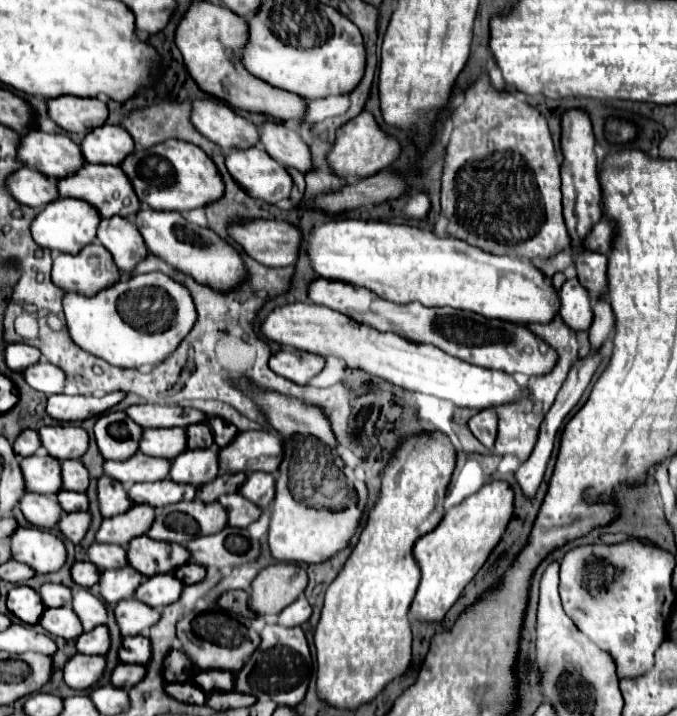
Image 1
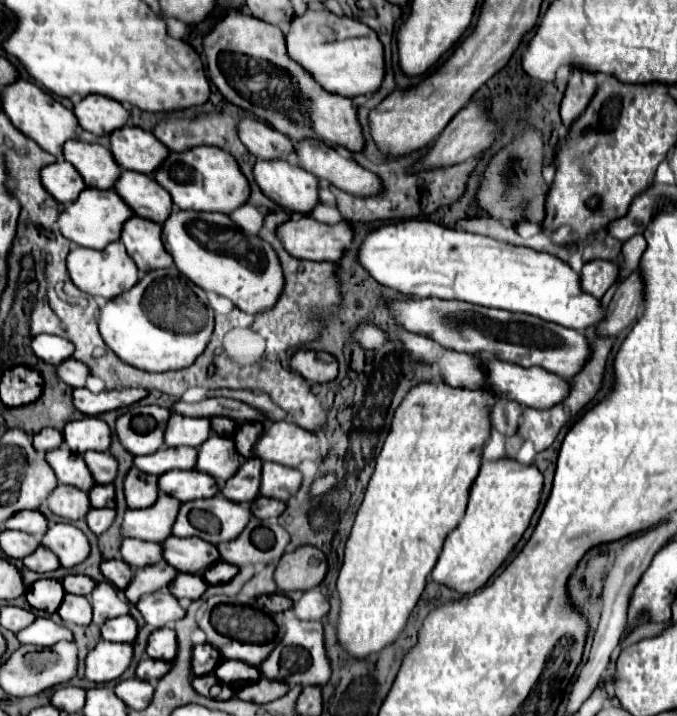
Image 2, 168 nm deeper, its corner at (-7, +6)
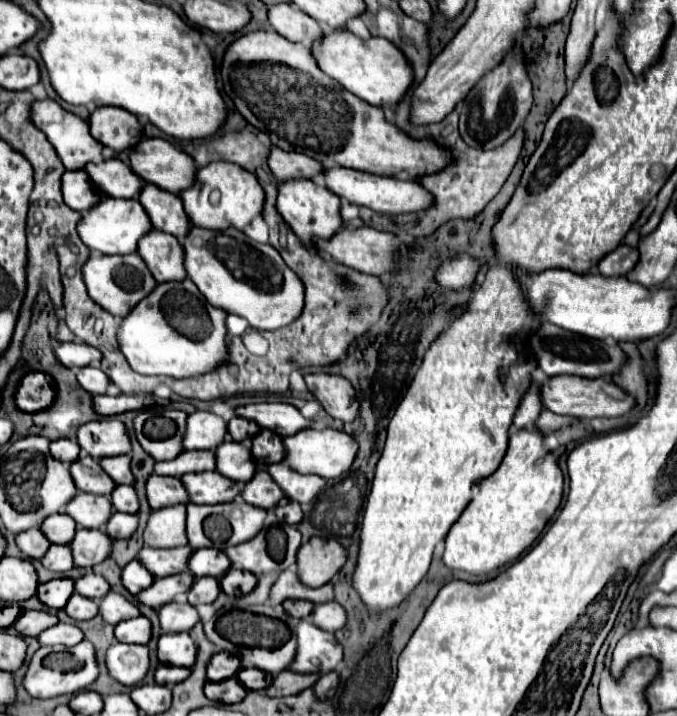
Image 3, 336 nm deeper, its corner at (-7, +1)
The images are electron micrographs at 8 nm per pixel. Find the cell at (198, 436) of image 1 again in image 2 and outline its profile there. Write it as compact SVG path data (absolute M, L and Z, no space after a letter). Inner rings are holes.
M212 418L212 430L220 436L234 436L238 428L238 422L236 420L230 420L230 418Z

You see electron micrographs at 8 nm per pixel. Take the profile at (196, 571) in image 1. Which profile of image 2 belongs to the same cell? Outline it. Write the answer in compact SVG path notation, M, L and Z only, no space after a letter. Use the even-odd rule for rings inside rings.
M220 560L218 564L206 568L204 578L208 580L208 584L222 584L222 582L230 582L236 574L238 574L238 568L234 564L224 564Z

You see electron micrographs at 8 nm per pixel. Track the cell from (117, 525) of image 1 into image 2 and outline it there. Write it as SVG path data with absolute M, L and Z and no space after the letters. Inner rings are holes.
M164 494L156 500L156 504L140 510L128 510L122 522L122 536L150 540L150 542L164 542L172 536L172 526L176 522L180 510L180 502Z

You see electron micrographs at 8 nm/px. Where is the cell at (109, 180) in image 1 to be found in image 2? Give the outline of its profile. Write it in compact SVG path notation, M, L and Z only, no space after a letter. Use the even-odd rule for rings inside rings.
M122 170L114 190L124 198L136 216L162 224L162 220L166 220L172 212L170 194L148 174Z

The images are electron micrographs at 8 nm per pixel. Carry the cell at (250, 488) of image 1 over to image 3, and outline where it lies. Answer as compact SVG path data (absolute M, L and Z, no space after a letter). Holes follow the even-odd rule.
M284 461L268 465L268 473L280 485L286 499L296 501L300 505L310 503L316 497L316 493L320 491L320 487L324 485L322 477L318 477L318 475L300 475L300 473L292 471Z

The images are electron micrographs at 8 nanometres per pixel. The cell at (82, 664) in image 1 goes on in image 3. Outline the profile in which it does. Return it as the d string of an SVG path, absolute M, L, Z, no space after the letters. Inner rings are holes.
M114 643L106 651L108 675L122 685L136 685L148 671L148 647Z

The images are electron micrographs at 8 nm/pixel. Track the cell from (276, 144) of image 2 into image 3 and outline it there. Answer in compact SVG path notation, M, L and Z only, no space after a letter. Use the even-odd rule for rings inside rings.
M276 145L270 147L268 167L274 173L274 177L280 181L296 179L296 177L308 177L310 179L314 173L322 171L322 165L318 161L314 161L312 157L304 157L302 153L284 151Z

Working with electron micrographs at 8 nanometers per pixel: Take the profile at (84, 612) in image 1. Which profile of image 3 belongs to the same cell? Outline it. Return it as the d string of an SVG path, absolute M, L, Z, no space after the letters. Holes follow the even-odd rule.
M110 591L108 595L104 595L98 601L98 609L100 609L102 619L110 625L116 625L116 623L126 621L126 619L134 619L140 615L136 605L132 605L130 601L126 601L122 595L118 595L114 591Z

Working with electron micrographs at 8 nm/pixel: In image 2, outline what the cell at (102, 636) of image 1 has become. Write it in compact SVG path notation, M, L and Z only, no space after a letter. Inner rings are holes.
M118 616L102 626L102 638L110 642L134 642L138 636L138 624L132 616Z

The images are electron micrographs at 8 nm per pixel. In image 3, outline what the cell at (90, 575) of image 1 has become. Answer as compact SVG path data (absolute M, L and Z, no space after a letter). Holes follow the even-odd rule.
M130 561L130 563L122 569L122 585L124 585L132 595L138 595L140 591L144 591L152 581L154 581L152 573L148 573L148 569L144 569L144 565L142 565L140 561Z

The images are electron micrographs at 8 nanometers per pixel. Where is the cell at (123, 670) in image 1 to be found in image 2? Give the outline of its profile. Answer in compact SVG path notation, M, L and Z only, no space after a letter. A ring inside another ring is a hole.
M146 658L138 664L138 678L146 680L146 682L158 682L164 674L168 674L172 670L172 662L166 662L166 660L152 660L152 658Z

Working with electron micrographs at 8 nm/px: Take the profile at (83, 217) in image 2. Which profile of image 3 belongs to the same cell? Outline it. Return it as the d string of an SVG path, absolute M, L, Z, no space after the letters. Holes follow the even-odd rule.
M102 197L92 209L84 211L76 227L78 237L84 241L84 245L90 251L100 251L104 255L126 255L136 251L138 239L148 229L152 229L152 223L148 221L144 207L136 199L114 199L114 197Z

